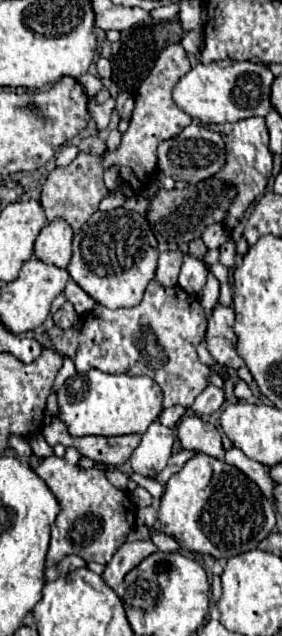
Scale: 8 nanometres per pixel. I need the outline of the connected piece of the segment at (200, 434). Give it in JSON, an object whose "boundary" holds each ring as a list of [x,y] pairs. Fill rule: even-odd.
{"boundary":[[[198,415],[182,417],[176,425],[176,431],[178,431],[178,439],[180,439],[184,449],[206,453],[206,455],[216,457],[216,459],[224,457],[220,433],[216,431],[214,425],[202,421]]]}

